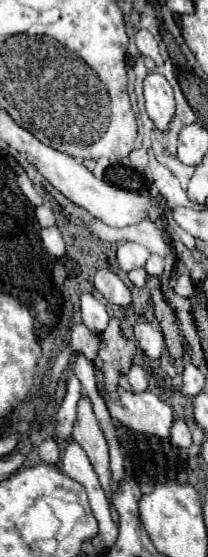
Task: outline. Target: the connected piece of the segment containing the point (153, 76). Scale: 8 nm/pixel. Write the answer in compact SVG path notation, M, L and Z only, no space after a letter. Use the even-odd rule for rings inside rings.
M148 72L142 82L142 88L144 88L144 102L150 120L156 124L156 128L168 130L168 124L174 116L172 86L162 74Z

